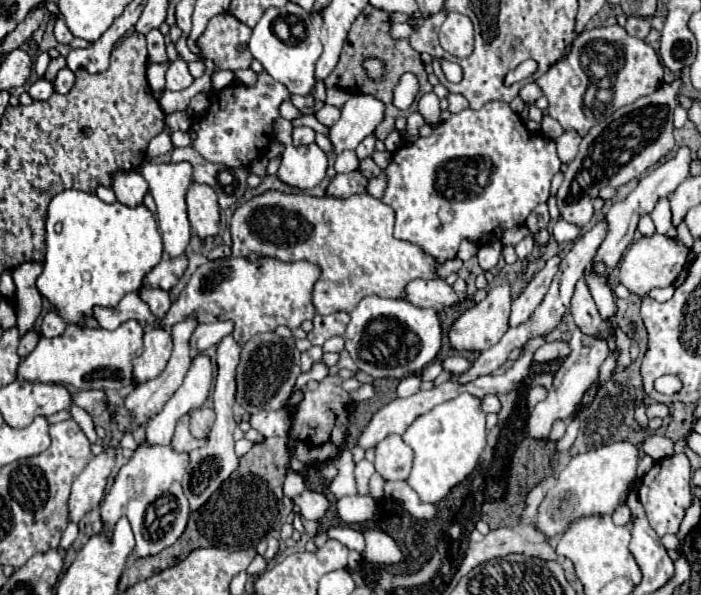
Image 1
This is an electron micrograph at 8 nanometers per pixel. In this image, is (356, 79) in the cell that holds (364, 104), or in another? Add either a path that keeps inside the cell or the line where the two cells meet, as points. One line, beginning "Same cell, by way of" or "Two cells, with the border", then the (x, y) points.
Two cells, with the border (350, 95), (358, 93), (368, 94), (377, 97), (385, 103), (385, 117), (382, 123), (378, 125), (374, 134)

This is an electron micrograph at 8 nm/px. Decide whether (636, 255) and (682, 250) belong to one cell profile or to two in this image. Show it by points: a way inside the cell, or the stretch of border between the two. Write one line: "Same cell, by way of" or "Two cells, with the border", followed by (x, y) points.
Same cell, by way of (659, 262)

